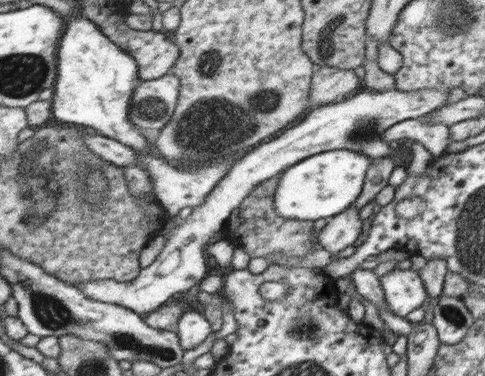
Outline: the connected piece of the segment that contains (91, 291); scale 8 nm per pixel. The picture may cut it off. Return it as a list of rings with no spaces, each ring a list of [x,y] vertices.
[[[422,88],[414,92],[401,92],[392,89],[383,93],[362,89],[355,96],[319,106],[311,110],[296,125],[282,130],[281,134],[265,144],[258,144],[239,156],[228,168],[221,180],[209,191],[203,204],[193,208],[187,219],[179,221],[165,236],[164,245],[153,262],[141,268],[137,278],[130,281],[113,279],[65,282],[74,285],[87,298],[99,302],[117,304],[142,315],[160,307],[175,292],[186,292],[194,284],[204,279],[207,266],[203,258],[205,243],[212,241],[211,235],[220,232],[222,224],[231,211],[262,180],[284,171],[297,161],[328,150],[349,149],[374,159],[390,155],[389,147],[381,141],[381,134],[396,124],[408,119],[417,119],[429,113],[447,100],[448,91],[439,92],[432,88]]]

